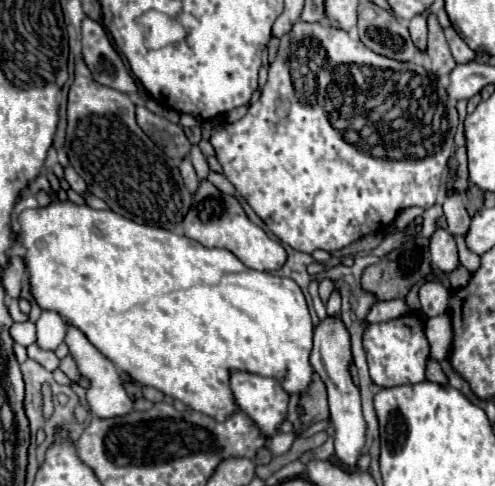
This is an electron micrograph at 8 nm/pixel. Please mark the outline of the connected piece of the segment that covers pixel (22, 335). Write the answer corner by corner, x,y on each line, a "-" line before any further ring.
22,322
22,324
14,324
10,330
14,342
22,344
22,346
30,346
36,342
36,328
32,322

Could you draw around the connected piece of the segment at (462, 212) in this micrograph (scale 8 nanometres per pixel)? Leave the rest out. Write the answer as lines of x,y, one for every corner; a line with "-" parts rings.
460,194
446,196
442,206
444,206
448,232
452,236
464,236
464,232
468,232
468,224
470,224
470,216
464,208
464,196
460,196

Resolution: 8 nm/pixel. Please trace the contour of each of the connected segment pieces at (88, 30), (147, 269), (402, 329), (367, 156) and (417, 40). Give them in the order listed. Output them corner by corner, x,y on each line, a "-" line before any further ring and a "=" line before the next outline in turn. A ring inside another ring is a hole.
84,18
82,22
82,54
100,84
126,94
134,94
138,90
128,66
114,50
106,30
92,18
=
52,202
46,208
36,210
24,210
18,216
18,222
22,226
22,244
28,248
26,264
30,272
30,284
32,294
42,310
56,310
60,312
70,324
74,324
78,330
86,334
86,338
120,370
130,374
132,380
140,382
142,386
154,386
166,396
178,398
186,406
190,406
196,412
202,412
206,416
212,416
214,420
228,420
232,412
240,412
232,388
230,388
230,376
232,372
250,372
266,378
274,378
282,384
284,392
288,394
306,394
312,384
312,364
308,364
308,356
312,352
312,318
306,304
306,298
300,290
300,286
292,278
272,276
268,272
258,272
240,262
236,254
224,248
206,248
196,240
190,240
186,236
178,236
174,232
168,232
164,228
154,226
142,226
128,218
122,218
114,214
112,210
92,210
90,206
76,206
72,202
=
406,312
396,320
368,324
364,332
364,350
368,358
370,378
374,384
382,388
398,384
416,384
426,380
426,362
430,358
430,344
424,334
424,320
418,312
=
298,20
292,30
280,38
280,48
268,68
268,82
260,98
250,104
244,118
216,130
210,142
224,168
224,176
266,222
268,230
294,250
312,254
318,248
336,252
358,238
378,232
390,226
404,208
434,206
442,170
454,152
456,126
458,112
446,88
422,66
388,60
364,48
364,44
360,44
358,38
354,40
346,30
-
352,108
360,108
360,116
350,118
-
338,116
348,118
348,124
338,124
=
418,14
408,22
408,30
412,36
412,42
420,48
426,50
426,14

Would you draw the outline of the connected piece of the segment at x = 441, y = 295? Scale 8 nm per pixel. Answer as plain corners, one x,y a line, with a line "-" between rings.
426,282
420,288
422,312
430,318
438,316
438,314
448,314
450,298
452,298
452,290
442,286
440,282

